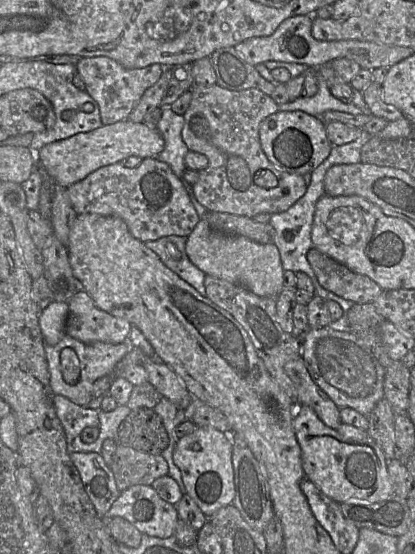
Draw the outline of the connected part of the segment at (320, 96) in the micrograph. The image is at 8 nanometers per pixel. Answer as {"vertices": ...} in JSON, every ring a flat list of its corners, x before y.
{"vertices":[[317,73,318,90,312,97,299,97,278,105,279,111,303,111,320,118,327,111,340,111,350,114,362,114,363,111,352,103,343,103,334,97,325,80]]}

